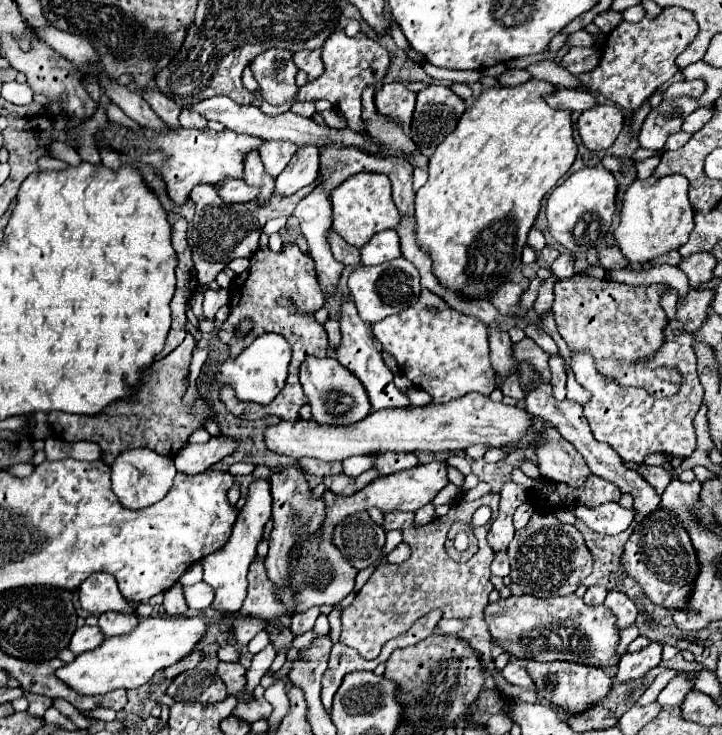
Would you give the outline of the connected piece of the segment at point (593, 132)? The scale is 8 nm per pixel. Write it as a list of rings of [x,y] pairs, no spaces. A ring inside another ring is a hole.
[[[595,106],[585,110],[577,122],[583,144],[597,152],[609,148],[623,128],[623,114],[617,106]]]

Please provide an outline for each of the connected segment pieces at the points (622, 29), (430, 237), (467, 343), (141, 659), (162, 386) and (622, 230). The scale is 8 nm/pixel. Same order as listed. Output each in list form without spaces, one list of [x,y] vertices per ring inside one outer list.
[[[665,8],[659,18],[647,20],[643,18],[639,24],[621,22],[603,44],[599,66],[587,74],[579,74],[577,78],[583,82],[583,88],[593,94],[603,94],[609,102],[635,112],[649,96],[661,88],[667,80],[671,80],[679,66],[675,58],[691,44],[697,34],[695,16],[683,8]]]
[[[531,78],[525,84],[519,86],[507,86],[507,88],[489,88],[481,96],[477,96],[469,106],[467,112],[463,112],[455,132],[451,132],[435,150],[435,154],[429,160],[429,180],[425,186],[419,188],[417,198],[415,198],[415,214],[417,214],[417,242],[421,246],[427,246],[431,252],[433,260],[433,272],[439,278],[443,286],[453,286],[467,298],[487,298],[489,292],[493,292],[501,284],[511,278],[511,272],[521,266],[521,250],[527,244],[527,234],[537,218],[537,212],[541,208],[543,196],[557,184],[557,180],[571,168],[575,156],[577,156],[577,146],[573,142],[573,128],[571,128],[571,112],[569,110],[553,110],[551,106],[545,104],[545,94],[553,94],[557,88],[551,82]]]
[[[423,288],[419,300],[405,312],[387,316],[371,324],[375,338],[389,352],[401,372],[421,390],[431,394],[435,404],[455,400],[469,392],[489,396],[495,390],[495,372],[489,362],[487,326],[475,318],[453,310],[443,298]]]
[[[199,616],[191,618],[147,618],[137,624],[129,634],[113,636],[103,642],[103,646],[79,654],[71,664],[65,664],[55,674],[67,686],[71,686],[79,694],[95,696],[107,694],[117,688],[139,688],[147,684],[159,670],[173,666],[195,650],[195,646],[203,640],[207,632],[207,624]]]
[[[185,339],[181,343],[181,346],[177,346],[169,356],[157,360],[151,370],[143,376],[143,382],[141,386],[137,388],[137,394],[127,400],[127,402],[115,402],[111,406],[107,406],[103,410],[103,414],[99,416],[73,416],[73,414],[63,414],[63,412],[49,412],[47,414],[47,422],[49,422],[49,430],[51,430],[51,436],[53,438],[61,438],[65,442],[79,442],[79,440],[91,440],[95,444],[99,444],[103,456],[101,460],[111,466],[115,456],[119,456],[121,452],[125,450],[133,450],[133,448],[149,448],[161,456],[169,456],[173,458],[175,452],[179,452],[179,448],[185,448],[187,442],[189,442],[189,436],[193,434],[193,430],[197,428],[203,428],[205,426],[205,420],[217,420],[217,414],[213,412],[213,406],[207,398],[199,398],[195,402],[195,406],[189,410],[185,408],[185,404],[181,402],[185,390],[187,390],[187,378],[189,378],[189,362],[191,362],[191,350],[195,348],[197,341],[194,339],[195,344],[185,343]]]
[[[671,174],[671,176],[663,176],[663,178],[649,176],[645,180],[637,178],[627,188],[627,192],[623,196],[621,220],[619,220],[619,226],[615,228],[615,242],[621,248],[621,252],[629,258],[631,264],[653,260],[653,258],[657,258],[657,256],[661,256],[661,254],[665,254],[669,250],[677,250],[681,244],[685,244],[689,240],[689,234],[693,230],[693,214],[695,212],[693,212],[693,208],[689,204],[687,190],[689,190],[689,182],[681,174]]]

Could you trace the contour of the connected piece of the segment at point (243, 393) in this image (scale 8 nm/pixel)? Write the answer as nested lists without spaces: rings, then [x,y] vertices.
[[[263,334],[249,348],[245,348],[235,360],[227,360],[221,364],[221,372],[217,374],[217,384],[227,382],[237,392],[239,400],[249,400],[257,404],[269,404],[285,386],[289,374],[291,346],[279,334]]]

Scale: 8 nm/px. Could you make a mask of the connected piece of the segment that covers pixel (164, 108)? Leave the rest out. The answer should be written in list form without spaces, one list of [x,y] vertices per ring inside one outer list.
[[[147,88],[141,92],[143,98],[149,102],[149,106],[155,110],[155,114],[169,126],[169,128],[179,128],[179,112],[181,104],[173,102],[165,94],[161,94],[157,88]]]

